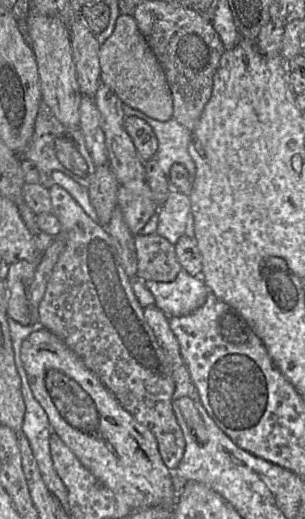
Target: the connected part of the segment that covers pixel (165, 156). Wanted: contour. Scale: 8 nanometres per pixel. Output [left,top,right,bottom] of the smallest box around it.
[123,105,196,181]

